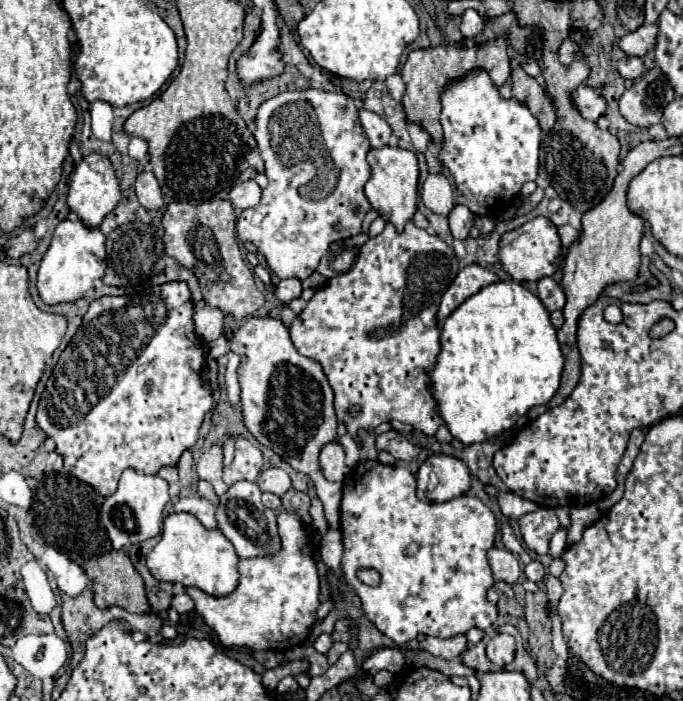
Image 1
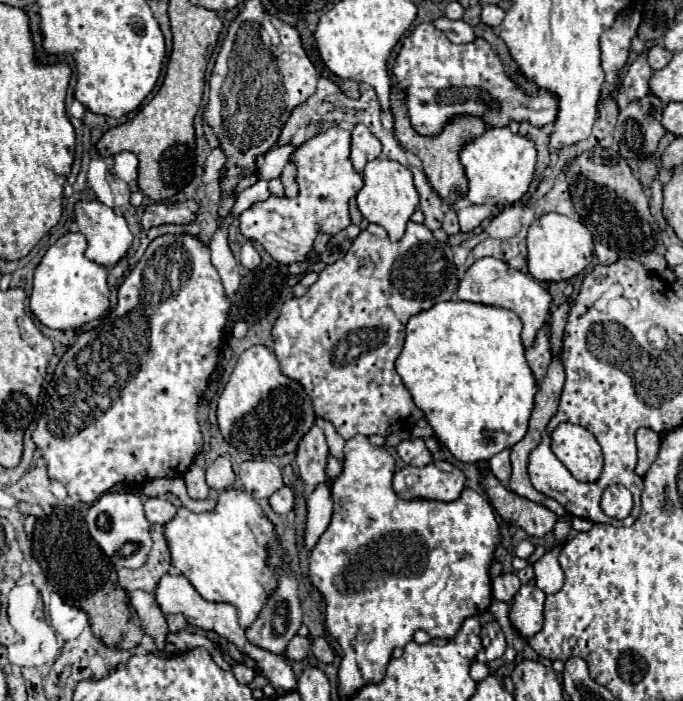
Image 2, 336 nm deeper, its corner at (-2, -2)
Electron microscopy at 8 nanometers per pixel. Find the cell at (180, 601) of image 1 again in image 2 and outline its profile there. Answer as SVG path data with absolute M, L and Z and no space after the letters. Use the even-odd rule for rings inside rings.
M168 614L166 622L168 622L168 630L174 632L174 634L180 632L180 630L184 630L188 626L188 622L186 622L186 618L182 614Z

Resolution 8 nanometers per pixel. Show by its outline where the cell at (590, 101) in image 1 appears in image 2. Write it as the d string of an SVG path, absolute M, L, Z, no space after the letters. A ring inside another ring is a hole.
M418 24L406 38L394 60L392 76L406 94L412 128L422 136L436 136L456 116L480 116L488 128L510 122L546 126L556 118L556 98L542 90L538 96L524 94L504 72L498 54L484 38L468 44L450 42L432 24Z

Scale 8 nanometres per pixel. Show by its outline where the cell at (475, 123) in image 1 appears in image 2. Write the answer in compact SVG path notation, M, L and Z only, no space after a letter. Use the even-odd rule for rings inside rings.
M492 128L462 148L460 162L468 178L468 200L474 204L504 208L518 202L528 192L534 178L536 148L532 146L532 140L512 134L508 128Z

